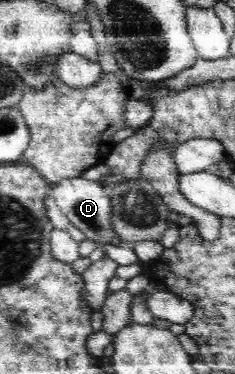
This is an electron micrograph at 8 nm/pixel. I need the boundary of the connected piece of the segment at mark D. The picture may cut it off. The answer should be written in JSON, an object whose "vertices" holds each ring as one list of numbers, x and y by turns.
{"vertices":[[73,177,59,180,58,184,51,185,51,195,55,199,61,212,84,234,85,239,101,244,122,245,111,225,111,199,109,189,101,182,93,182,86,178]]}

